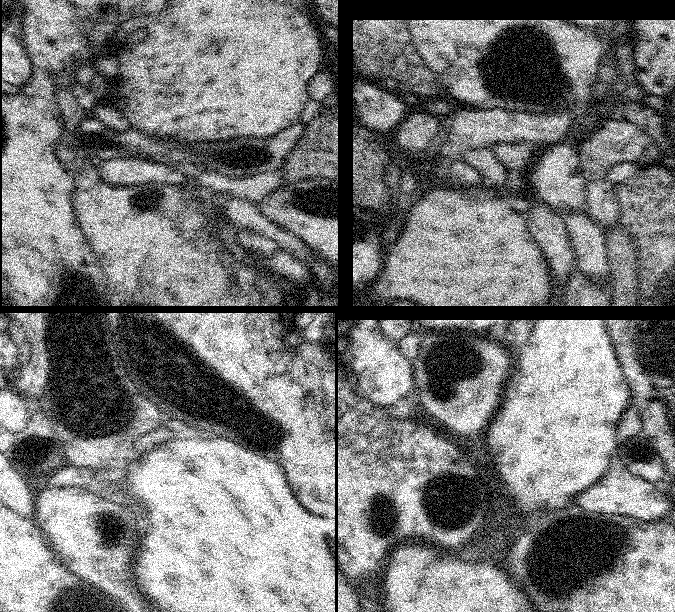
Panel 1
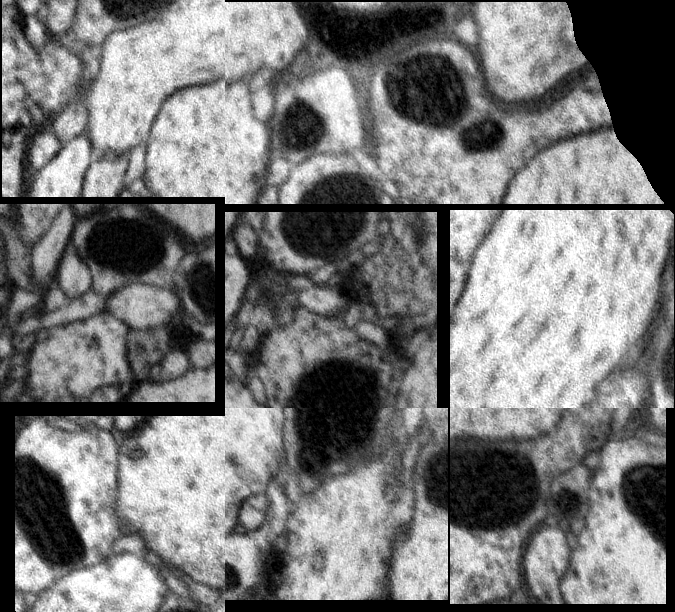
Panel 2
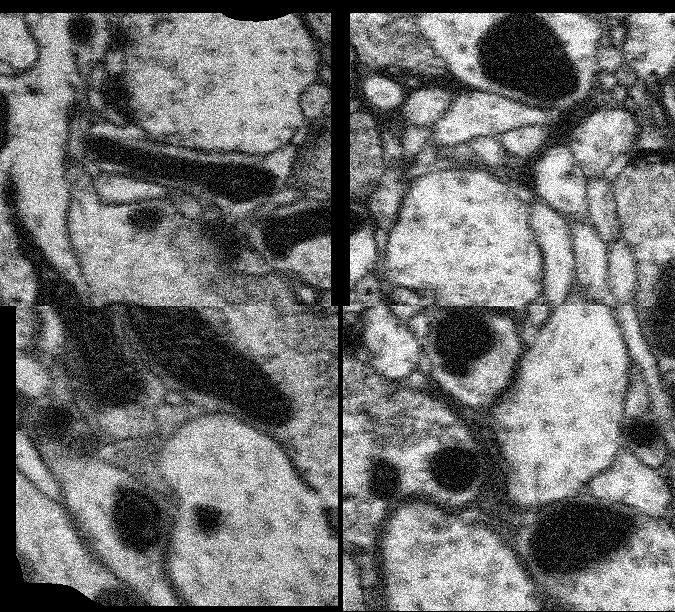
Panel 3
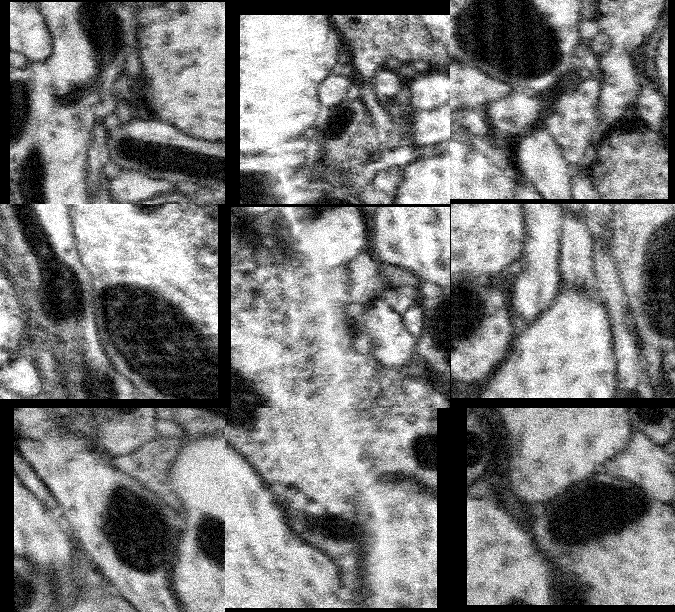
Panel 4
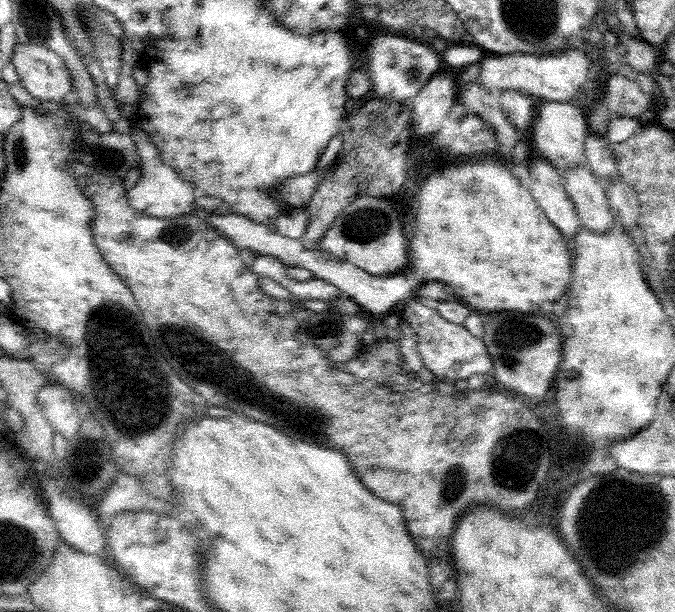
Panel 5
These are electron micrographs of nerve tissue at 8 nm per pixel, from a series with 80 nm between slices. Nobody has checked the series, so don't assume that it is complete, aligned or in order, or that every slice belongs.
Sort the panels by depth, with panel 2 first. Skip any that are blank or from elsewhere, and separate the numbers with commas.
2, 5, 1, 3, 4

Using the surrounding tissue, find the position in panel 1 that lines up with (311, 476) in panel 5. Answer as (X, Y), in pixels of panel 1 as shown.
(258, 487)

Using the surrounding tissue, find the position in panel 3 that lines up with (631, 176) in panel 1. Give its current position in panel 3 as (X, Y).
(626, 167)

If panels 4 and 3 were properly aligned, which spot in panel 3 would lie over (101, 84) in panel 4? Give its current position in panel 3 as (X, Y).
(82, 86)

